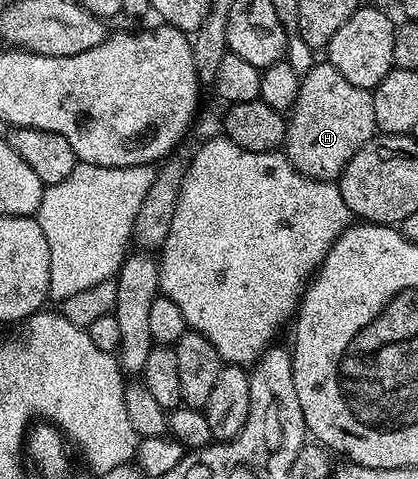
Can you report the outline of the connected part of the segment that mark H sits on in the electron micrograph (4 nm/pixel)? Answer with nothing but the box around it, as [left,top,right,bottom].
[285,62,376,181]

